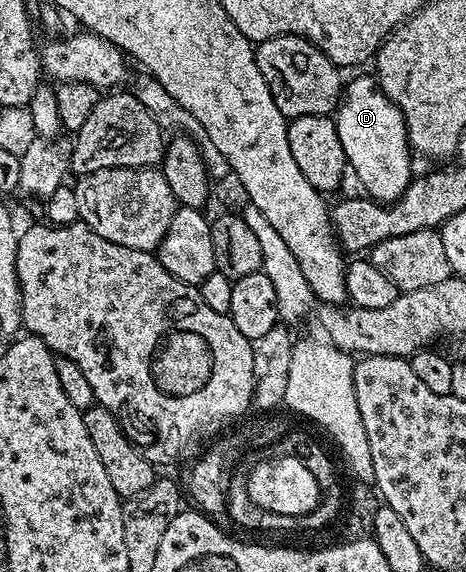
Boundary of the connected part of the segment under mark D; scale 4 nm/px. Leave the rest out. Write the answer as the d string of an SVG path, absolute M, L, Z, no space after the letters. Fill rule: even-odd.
M377 76L354 77L345 82L336 110L340 147L344 147L346 163L351 174L358 176L365 196L371 201L398 201L410 186L410 135L402 112L388 99L378 85Z

